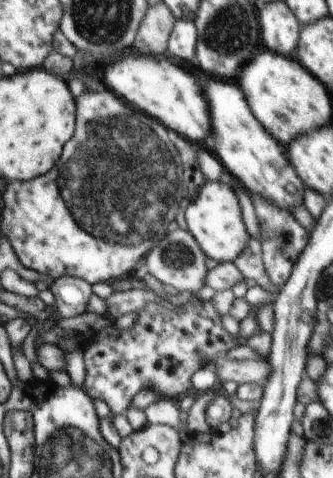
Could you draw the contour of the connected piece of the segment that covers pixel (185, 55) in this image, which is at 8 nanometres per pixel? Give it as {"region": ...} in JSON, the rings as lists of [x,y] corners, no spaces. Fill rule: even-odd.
{"region":[[[177,18],[168,40],[166,51],[171,57],[177,57],[177,59],[181,59],[185,63],[191,63],[191,65],[197,65],[195,51],[198,39],[197,31],[192,21]]]}

